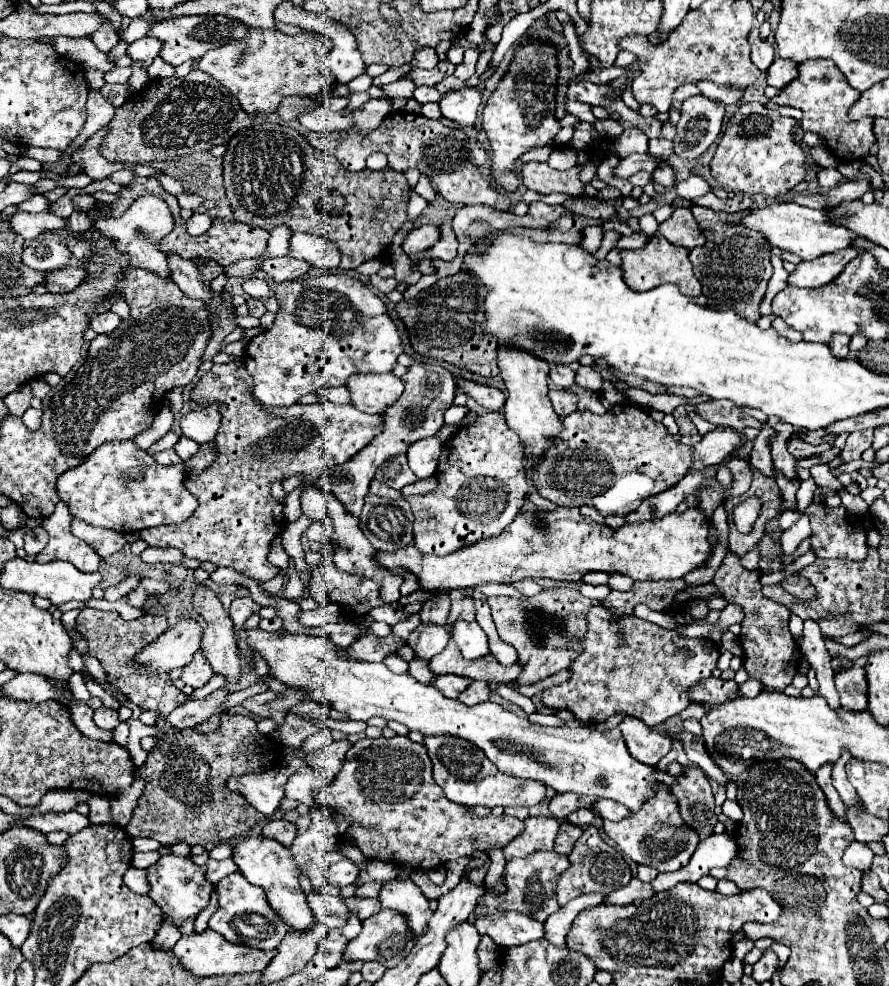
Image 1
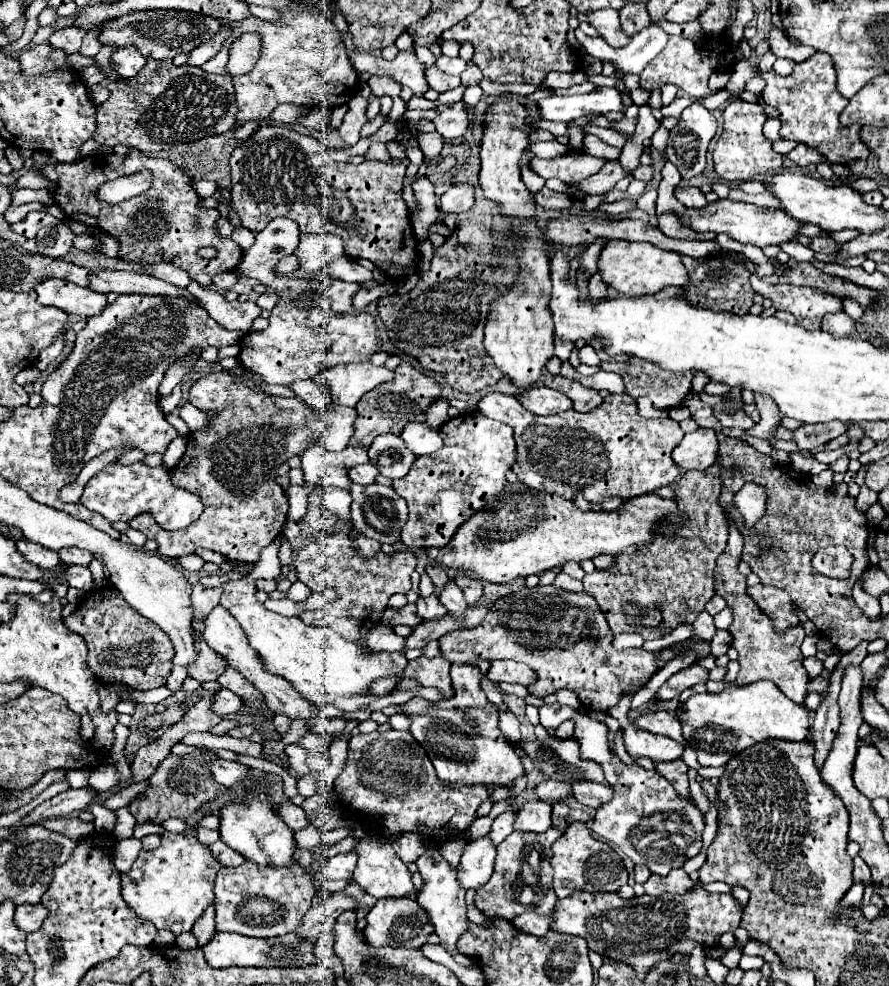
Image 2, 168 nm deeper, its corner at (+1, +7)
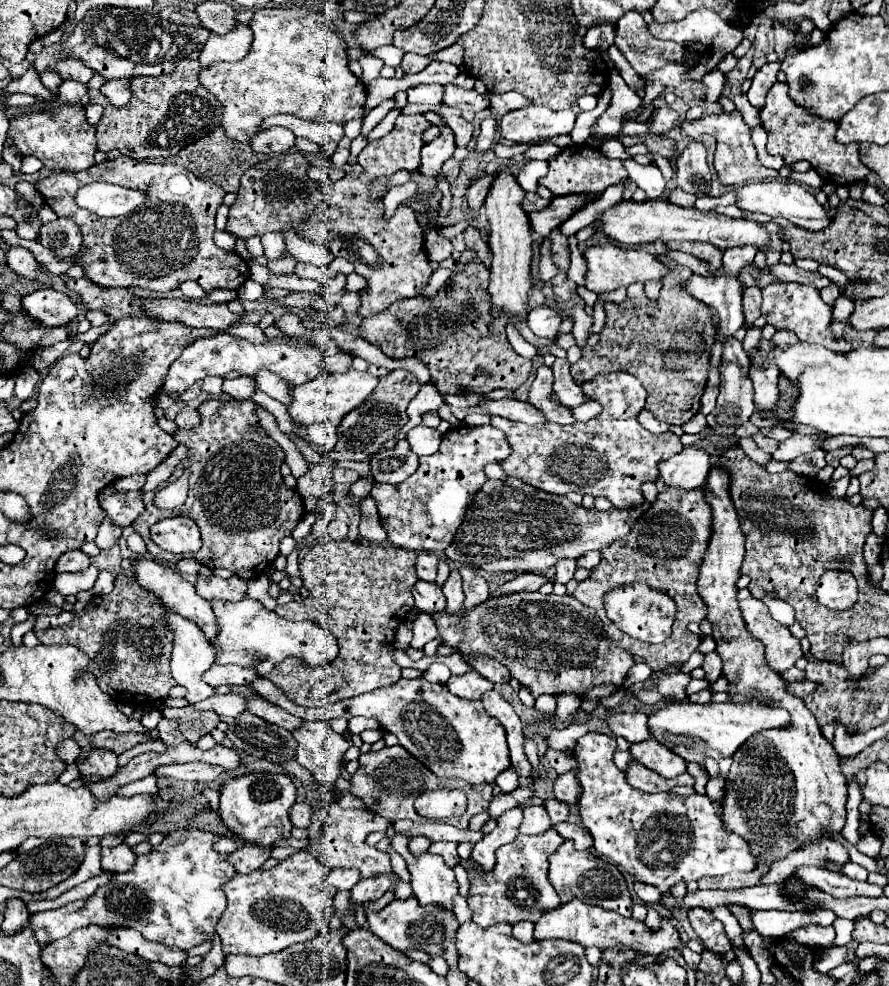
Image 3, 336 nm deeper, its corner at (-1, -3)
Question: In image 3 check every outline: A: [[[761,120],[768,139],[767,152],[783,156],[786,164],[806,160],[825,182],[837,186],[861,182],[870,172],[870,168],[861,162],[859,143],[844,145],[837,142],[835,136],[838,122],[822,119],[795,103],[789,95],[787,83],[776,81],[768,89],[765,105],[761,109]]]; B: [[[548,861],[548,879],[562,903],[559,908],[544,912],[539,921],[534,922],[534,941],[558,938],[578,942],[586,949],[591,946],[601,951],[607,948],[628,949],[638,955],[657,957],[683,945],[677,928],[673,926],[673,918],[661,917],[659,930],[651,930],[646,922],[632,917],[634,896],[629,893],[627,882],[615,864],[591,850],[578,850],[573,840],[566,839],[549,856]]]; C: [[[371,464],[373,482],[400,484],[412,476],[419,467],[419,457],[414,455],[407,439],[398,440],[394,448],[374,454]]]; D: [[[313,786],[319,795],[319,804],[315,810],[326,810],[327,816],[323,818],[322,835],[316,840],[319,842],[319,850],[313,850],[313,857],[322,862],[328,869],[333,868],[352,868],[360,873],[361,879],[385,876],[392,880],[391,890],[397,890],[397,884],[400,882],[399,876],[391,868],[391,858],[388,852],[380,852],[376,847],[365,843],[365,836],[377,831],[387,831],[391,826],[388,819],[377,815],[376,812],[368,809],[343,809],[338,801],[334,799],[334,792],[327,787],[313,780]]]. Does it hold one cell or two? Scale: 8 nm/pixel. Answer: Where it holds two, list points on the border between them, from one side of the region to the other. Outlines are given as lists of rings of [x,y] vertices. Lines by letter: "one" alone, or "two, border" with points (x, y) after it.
A: one
B: two, border (562, 903), (574, 898), (580, 899), (586, 903), (605, 907), (623, 916), (631, 917)
C: one
D: one

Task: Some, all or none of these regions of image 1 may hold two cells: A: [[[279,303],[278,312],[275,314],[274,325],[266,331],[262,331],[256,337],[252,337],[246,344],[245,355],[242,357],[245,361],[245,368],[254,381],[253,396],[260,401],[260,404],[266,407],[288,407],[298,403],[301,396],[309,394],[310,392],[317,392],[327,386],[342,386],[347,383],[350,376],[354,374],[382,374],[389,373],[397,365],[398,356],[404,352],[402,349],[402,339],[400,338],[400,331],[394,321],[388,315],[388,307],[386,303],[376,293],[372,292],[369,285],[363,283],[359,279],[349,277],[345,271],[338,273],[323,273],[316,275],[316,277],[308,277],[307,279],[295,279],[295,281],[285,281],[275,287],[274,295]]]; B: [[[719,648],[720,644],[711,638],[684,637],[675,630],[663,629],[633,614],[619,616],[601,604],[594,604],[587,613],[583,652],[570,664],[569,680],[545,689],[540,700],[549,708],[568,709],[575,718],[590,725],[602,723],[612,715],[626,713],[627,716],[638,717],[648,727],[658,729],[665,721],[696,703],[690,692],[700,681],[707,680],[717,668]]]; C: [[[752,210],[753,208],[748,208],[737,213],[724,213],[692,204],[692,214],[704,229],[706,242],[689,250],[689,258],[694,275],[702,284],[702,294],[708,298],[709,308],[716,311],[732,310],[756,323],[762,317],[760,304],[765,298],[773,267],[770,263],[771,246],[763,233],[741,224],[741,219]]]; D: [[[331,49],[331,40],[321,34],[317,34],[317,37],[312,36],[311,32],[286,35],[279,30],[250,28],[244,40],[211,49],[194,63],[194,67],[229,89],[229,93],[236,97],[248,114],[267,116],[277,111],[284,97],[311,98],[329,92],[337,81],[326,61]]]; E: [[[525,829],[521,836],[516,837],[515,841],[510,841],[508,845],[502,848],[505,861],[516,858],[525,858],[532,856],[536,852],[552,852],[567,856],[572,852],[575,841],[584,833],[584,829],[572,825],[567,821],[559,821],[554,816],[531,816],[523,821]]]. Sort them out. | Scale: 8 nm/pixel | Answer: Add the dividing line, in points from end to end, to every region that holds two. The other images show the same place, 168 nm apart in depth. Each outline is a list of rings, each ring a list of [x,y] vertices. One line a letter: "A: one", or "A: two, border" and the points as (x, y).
A: one
B: one
C: one
D: one
E: two, border (561, 821), (555, 836), (553, 850)

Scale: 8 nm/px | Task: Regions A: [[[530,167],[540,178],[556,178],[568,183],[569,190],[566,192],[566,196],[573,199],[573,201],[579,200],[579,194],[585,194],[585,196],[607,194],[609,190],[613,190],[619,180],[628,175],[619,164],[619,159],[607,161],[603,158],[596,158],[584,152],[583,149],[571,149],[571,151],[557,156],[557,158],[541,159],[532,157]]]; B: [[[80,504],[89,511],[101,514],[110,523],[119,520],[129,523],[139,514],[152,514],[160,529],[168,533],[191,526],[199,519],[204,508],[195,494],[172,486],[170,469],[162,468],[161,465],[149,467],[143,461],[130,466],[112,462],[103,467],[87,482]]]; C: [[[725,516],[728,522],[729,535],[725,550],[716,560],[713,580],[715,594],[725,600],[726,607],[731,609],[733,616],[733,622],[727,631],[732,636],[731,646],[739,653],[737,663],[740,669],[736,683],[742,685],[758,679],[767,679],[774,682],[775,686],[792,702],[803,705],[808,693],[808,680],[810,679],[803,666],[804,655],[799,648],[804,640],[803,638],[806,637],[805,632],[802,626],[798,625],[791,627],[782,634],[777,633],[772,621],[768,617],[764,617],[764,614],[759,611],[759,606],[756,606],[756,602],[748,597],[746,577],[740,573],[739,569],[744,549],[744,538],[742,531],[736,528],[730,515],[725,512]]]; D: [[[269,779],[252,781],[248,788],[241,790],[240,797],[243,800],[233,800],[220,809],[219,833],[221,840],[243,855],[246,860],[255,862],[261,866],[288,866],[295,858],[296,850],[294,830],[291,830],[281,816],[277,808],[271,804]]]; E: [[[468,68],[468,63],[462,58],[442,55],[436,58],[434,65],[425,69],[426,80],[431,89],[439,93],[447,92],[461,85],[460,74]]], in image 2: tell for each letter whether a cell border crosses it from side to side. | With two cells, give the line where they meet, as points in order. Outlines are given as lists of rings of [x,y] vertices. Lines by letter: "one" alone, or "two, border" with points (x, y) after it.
A: two, border (607, 161), (600, 169), (588, 177), (568, 183)
B: one
C: one
D: one
E: two, border (434, 65), (444, 72), (459, 75)

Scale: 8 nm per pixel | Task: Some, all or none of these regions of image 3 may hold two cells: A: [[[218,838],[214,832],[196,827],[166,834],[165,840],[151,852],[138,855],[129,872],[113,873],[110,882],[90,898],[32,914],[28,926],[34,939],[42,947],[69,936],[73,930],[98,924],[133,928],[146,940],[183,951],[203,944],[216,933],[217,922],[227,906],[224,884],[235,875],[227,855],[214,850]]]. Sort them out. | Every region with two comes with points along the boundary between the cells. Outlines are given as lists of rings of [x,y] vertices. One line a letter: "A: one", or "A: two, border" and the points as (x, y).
A: one

